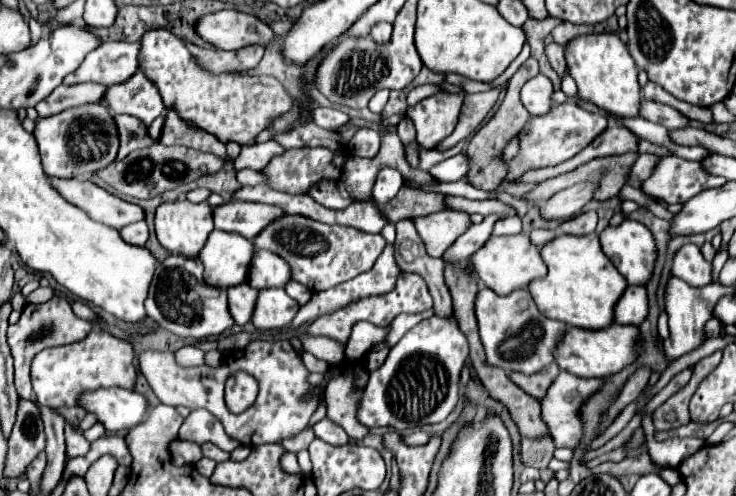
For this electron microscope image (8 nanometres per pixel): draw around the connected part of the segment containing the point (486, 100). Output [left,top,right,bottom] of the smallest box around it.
[439,88,499,150]

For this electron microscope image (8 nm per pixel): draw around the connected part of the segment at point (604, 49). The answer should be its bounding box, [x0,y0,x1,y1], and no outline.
[565,32,641,118]

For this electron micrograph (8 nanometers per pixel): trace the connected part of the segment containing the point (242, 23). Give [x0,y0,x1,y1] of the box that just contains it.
[195,10,275,50]

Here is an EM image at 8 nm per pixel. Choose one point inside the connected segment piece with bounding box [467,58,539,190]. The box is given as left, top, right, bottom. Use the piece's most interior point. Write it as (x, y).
(485, 148)

